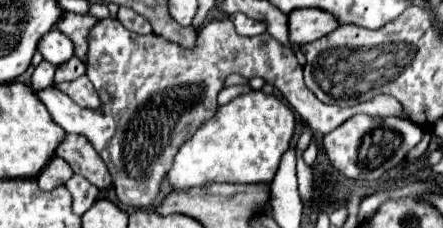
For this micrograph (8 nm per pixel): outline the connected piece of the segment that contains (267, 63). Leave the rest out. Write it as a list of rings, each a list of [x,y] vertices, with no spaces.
[[[111,18],[101,20],[89,34],[89,62],[87,62],[87,76],[91,82],[95,82],[95,90],[103,102],[101,108],[99,110],[85,110],[85,108],[77,106],[67,94],[59,92],[53,86],[37,90],[35,94],[47,106],[47,110],[57,126],[61,126],[65,132],[83,134],[93,144],[93,148],[99,152],[99,156],[103,158],[103,162],[107,164],[107,168],[113,176],[115,192],[117,192],[117,198],[121,204],[151,206],[157,200],[159,186],[161,186],[165,174],[169,172],[169,168],[173,166],[173,158],[179,152],[181,144],[185,140],[189,140],[193,136],[193,132],[217,112],[217,94],[223,88],[223,82],[229,74],[241,74],[245,78],[259,76],[265,82],[273,84],[277,90],[281,90],[281,94],[293,106],[293,110],[299,112],[301,118],[307,120],[307,124],[315,132],[321,132],[321,134],[327,134],[333,128],[341,126],[347,118],[351,118],[357,112],[363,112],[369,116],[379,116],[379,118],[397,116],[401,112],[401,106],[391,96],[375,96],[373,100],[367,100],[365,104],[357,104],[353,108],[333,108],[333,106],[321,104],[313,96],[313,92],[309,92],[309,88],[305,86],[303,66],[299,66],[295,52],[291,48],[279,44],[267,32],[261,36],[251,36],[251,38],[239,36],[229,18],[207,22],[199,30],[197,48],[193,48],[193,50],[171,44],[163,38],[157,38],[155,34],[147,34],[147,36],[133,34],[119,20],[111,20]]]

